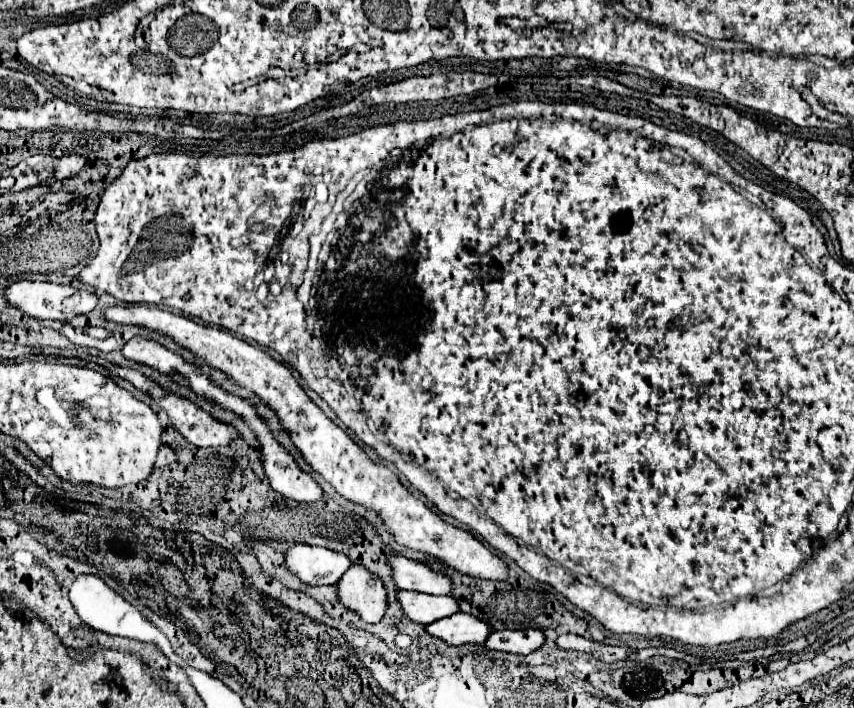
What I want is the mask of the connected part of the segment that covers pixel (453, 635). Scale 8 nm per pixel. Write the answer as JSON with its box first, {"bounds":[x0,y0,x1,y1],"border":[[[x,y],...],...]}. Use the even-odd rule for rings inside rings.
{"bounds":[426,612,492,646],"border":[[[456,612],[448,618],[442,618],[440,622],[432,622],[426,626],[426,630],[446,640],[448,644],[460,646],[460,644],[484,644],[488,636],[492,634],[492,626],[486,620],[480,620],[466,612]]]}

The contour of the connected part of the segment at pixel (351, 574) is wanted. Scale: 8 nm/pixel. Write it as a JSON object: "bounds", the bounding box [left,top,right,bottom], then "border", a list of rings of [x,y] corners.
{"bounds":[336,564,388,622],"border":[[[352,564],[336,586],[342,604],[360,614],[366,622],[380,622],[386,614],[388,598],[384,582],[364,566]]]}

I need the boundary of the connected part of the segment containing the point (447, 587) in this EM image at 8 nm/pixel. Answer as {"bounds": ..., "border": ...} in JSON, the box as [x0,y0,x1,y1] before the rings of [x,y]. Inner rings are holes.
{"bounds":[392,556,452,594],"border":[[[392,556],[392,570],[396,586],[402,590],[416,590],[426,594],[450,594],[452,580],[444,572],[436,572],[428,562]]]}

